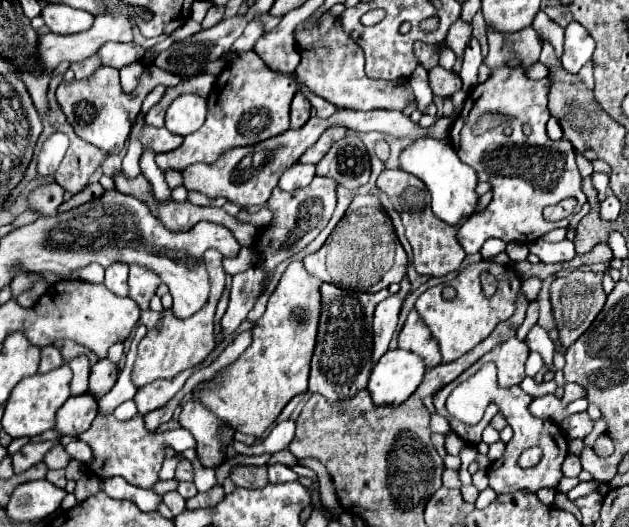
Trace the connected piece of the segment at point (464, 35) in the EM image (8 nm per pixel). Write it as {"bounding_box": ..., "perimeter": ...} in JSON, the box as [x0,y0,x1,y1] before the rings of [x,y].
{"bounding_box":[447,18,472,74],"perimeter":[[[459,18],[457,22],[453,22],[453,26],[449,28],[449,34],[447,34],[447,46],[457,54],[457,62],[453,66],[453,72],[459,74],[461,70],[461,60],[463,60],[463,48],[466,48],[470,38],[472,36],[472,27],[470,24],[464,22]]]}

